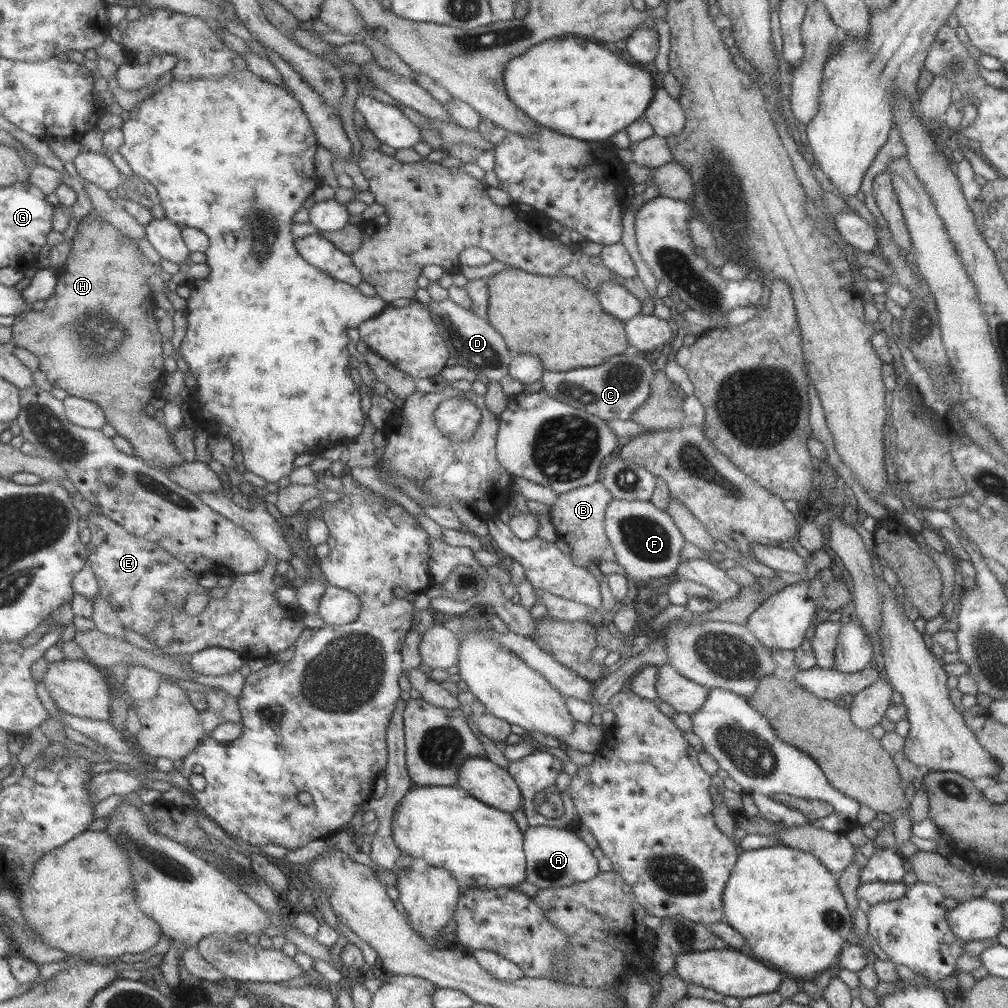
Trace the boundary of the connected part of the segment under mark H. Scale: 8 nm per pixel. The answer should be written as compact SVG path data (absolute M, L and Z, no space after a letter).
M93 208L89 213L82 218L78 224L78 232L73 237L72 248L70 249L67 259L64 264L64 271L58 274L58 283L55 286L53 296L47 300L44 310L34 311L29 310L25 312L21 317L14 317L12 324L12 336L10 342L15 347L21 347L31 352L38 358L38 369L45 375L46 380L49 382L52 388L60 388L64 390L67 395L77 396L78 398L85 398L100 404L106 412L108 422L111 423L117 430L118 434L128 441L133 446L134 453L137 456L144 458L147 463L159 467L172 467L178 464L187 462L185 457L180 453L180 450L176 447L175 440L169 429L166 427L166 423L163 420L157 419L157 416L149 416L149 402L153 398L161 399L163 394L163 388L165 388L165 382L167 381L167 372L165 371L165 336L161 335L161 320L155 318L155 298L158 295L151 290L149 286L149 278L159 275L161 272L161 265L153 264L143 252L141 248L137 246L137 239L130 238L125 235L119 228L113 226L111 222L103 220L101 215L97 212L97 209Z

